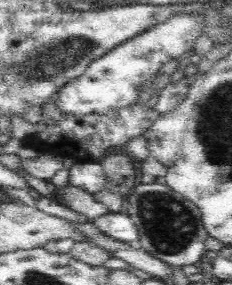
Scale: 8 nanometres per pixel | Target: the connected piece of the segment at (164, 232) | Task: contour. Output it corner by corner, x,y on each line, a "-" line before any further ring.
163,180
155,183
137,184
126,197
127,206
124,212
131,218
137,228
138,245
153,257
162,262
180,268
183,265
193,265
200,261
205,248
205,239
209,237
208,231
202,222
200,209
192,201
173,191

